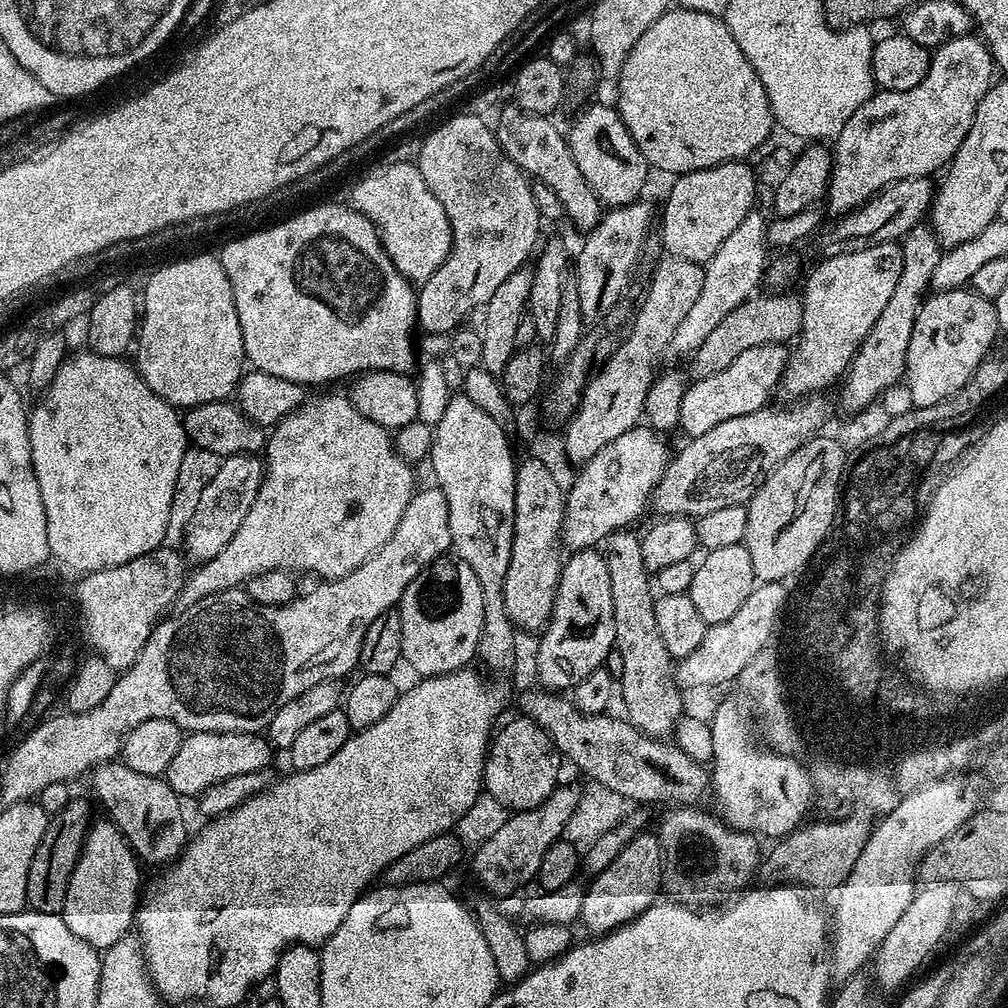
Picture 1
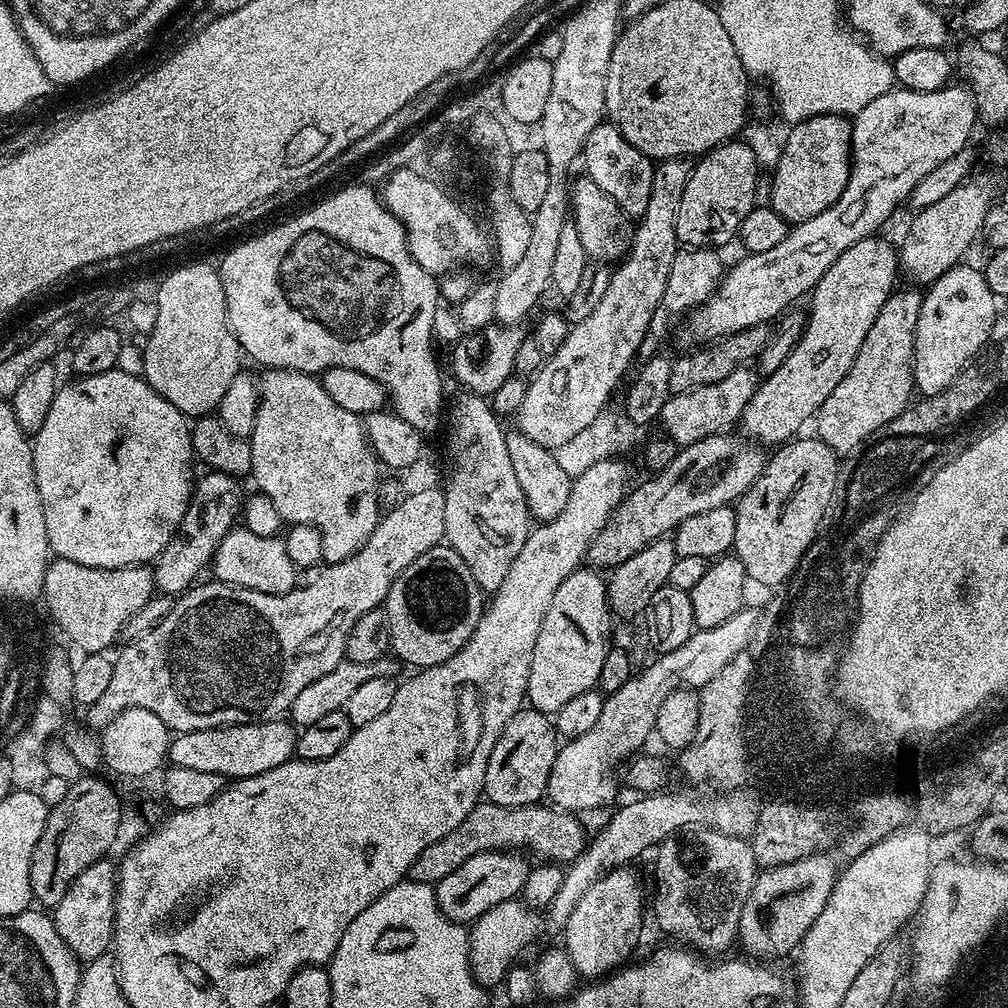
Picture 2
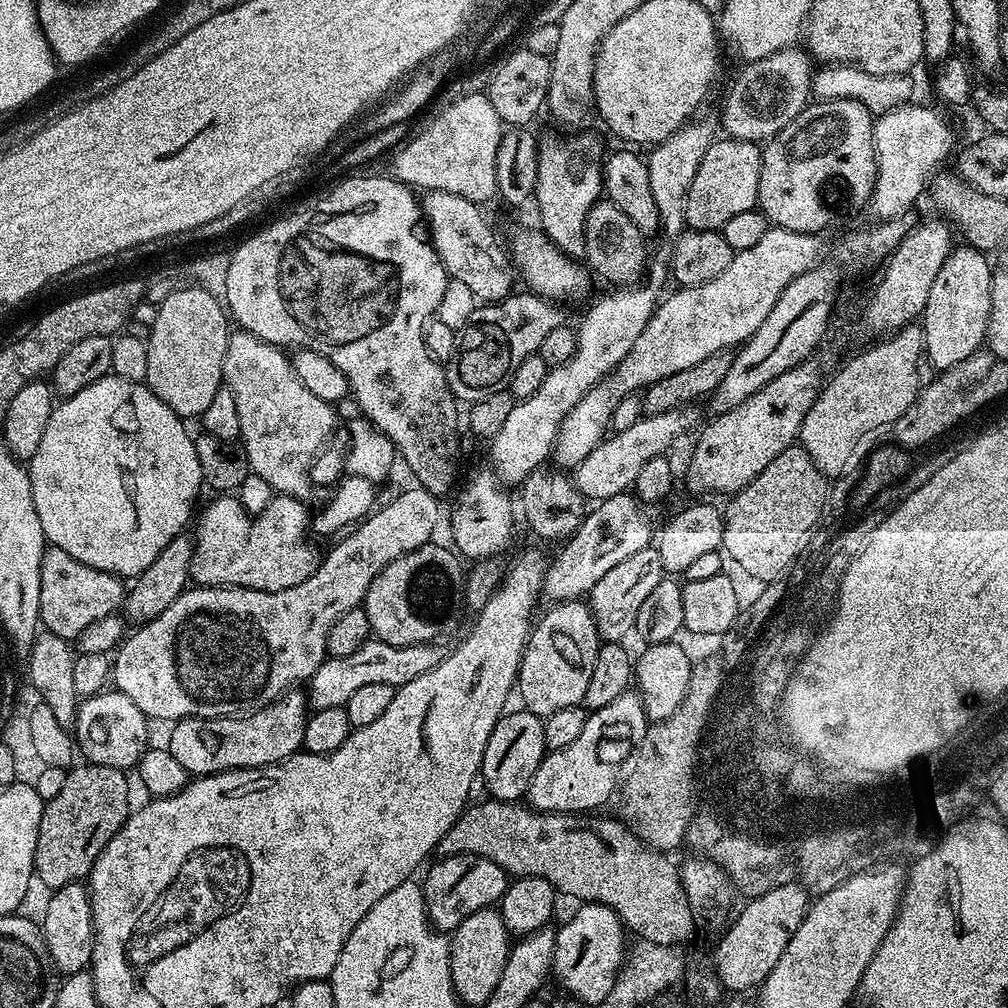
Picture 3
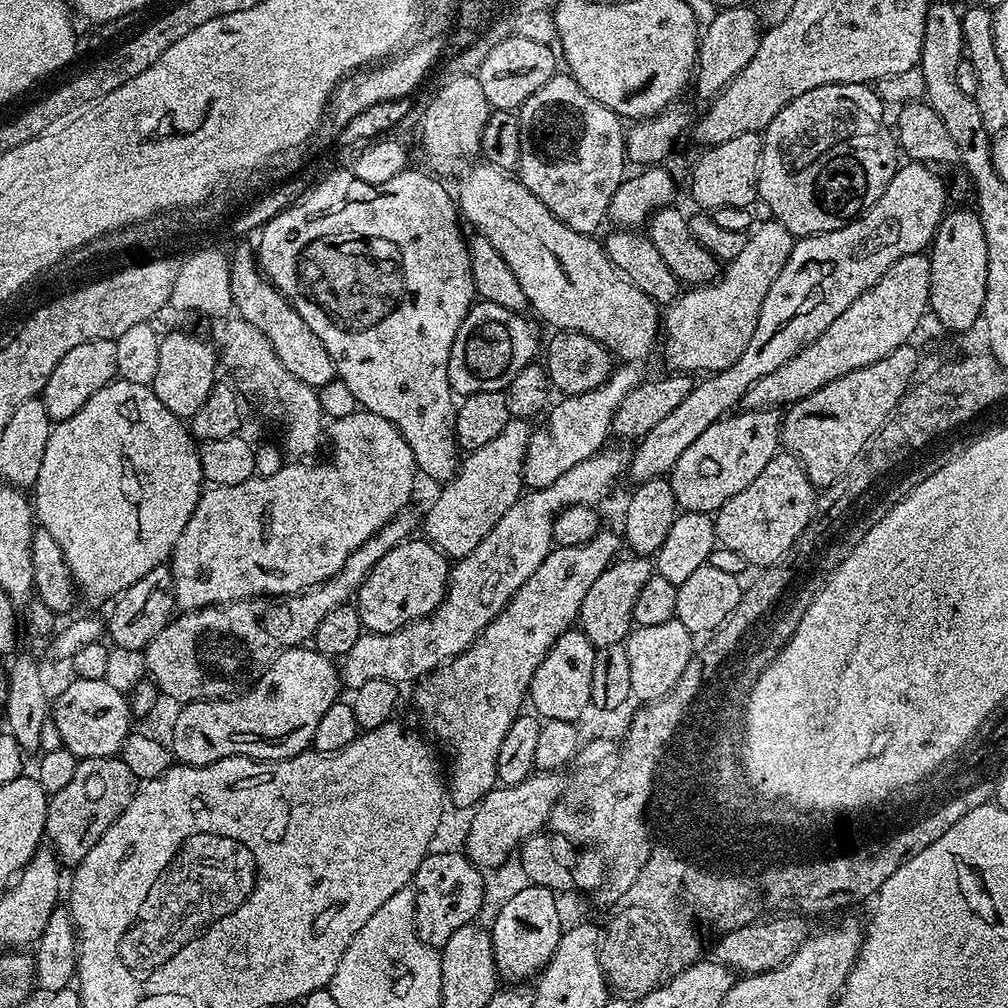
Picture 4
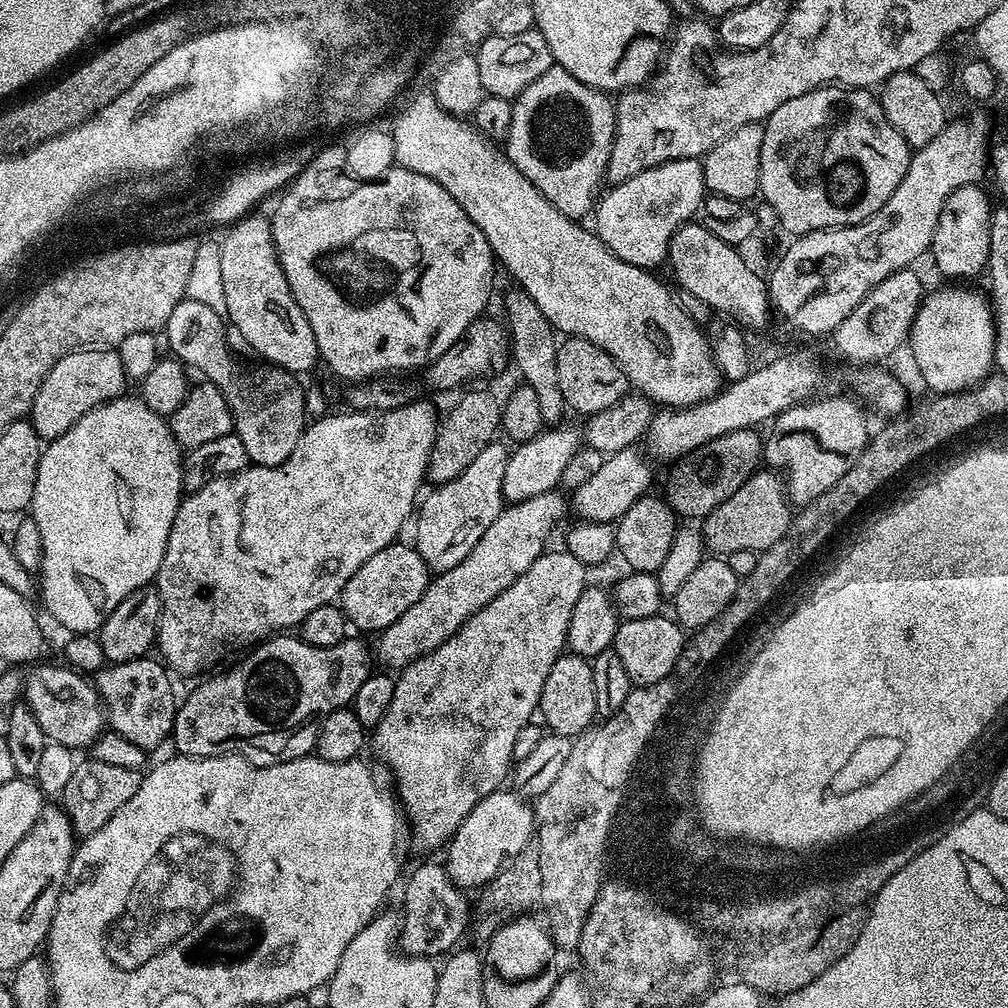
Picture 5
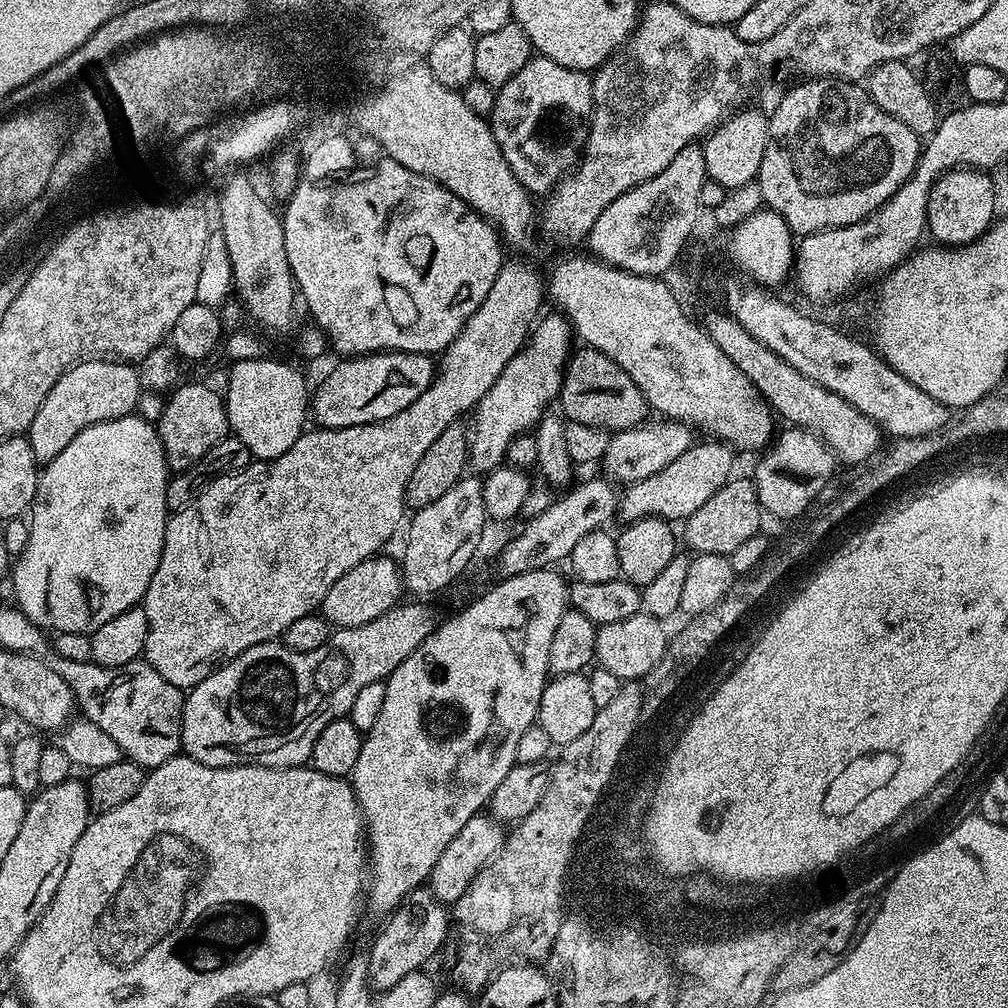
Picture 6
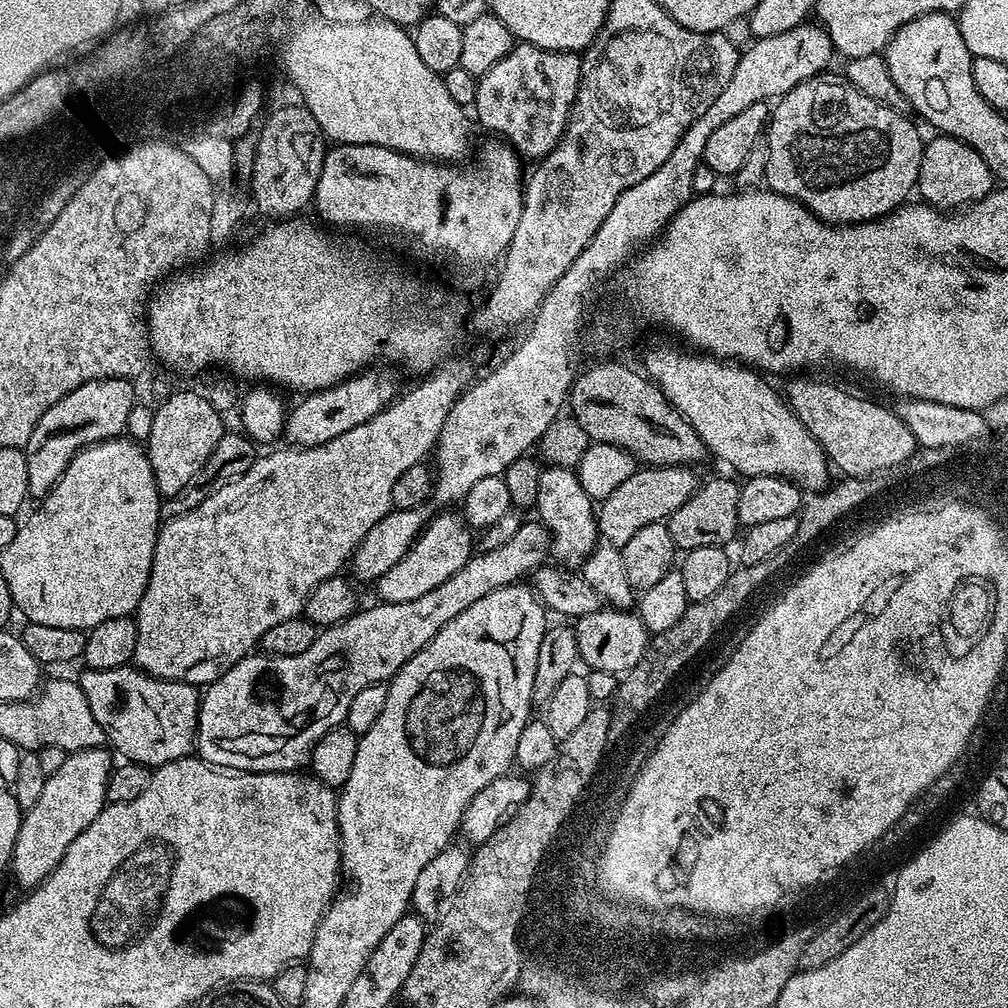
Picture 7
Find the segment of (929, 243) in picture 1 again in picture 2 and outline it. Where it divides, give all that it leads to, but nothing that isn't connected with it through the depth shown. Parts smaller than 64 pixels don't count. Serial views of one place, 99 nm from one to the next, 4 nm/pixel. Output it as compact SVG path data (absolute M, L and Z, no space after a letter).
M893 291L880 307L874 326L870 326L870 334L866 334L866 342L862 342L862 350L858 350L858 358L854 358L854 366L846 370L846 378L838 382L838 387L830 393L826 402L822 402L814 417L815 435L838 454L871 441L879 428L887 429L892 420L913 403L914 338L924 298L919 291L900 291Z

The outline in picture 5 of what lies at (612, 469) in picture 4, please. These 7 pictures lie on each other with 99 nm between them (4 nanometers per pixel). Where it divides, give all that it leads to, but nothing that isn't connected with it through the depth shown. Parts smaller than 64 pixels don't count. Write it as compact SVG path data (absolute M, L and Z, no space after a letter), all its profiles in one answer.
M560 490L544 492L516 504L509 503L498 514L490 530L482 534L478 546L474 546L474 550L470 550L470 554L466 554L458 566L433 575L422 598L418 598L418 602L414 602L414 606L410 606L410 610L398 618L398 622L379 633L377 640L380 641L376 648L374 644L375 659L379 663L381 660L388 668L399 670L442 646L442 642L450 639L471 616L494 602L502 590L526 574L536 559L544 555L556 523L564 516L564 508L566 512L566 496Z

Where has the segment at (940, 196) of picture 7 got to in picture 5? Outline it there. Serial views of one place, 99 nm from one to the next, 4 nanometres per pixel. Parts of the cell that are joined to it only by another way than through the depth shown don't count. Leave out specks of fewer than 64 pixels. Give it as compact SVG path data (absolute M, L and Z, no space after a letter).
M967 184L950 198L942 206L942 214L938 214L938 226L934 230L934 238L930 249L930 257L936 263L936 268L944 276L949 276L952 282L968 282L971 276L976 276L985 271L988 267L988 255L990 254L990 218L994 207L993 201L988 201L988 196L983 192L980 184Z

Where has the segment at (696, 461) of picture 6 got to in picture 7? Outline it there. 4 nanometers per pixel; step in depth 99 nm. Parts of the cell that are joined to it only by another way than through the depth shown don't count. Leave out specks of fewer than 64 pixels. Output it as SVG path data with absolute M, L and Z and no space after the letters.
M688 466L641 467L614 494L610 494L598 508L598 532L607 543L622 546L642 530L642 526L659 524L678 510L692 497L698 487L698 479Z

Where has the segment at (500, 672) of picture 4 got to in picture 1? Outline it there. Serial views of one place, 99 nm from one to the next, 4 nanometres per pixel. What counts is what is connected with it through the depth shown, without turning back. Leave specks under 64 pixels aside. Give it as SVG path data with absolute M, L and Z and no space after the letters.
M823 395L792 402L789 408L765 406L754 410L754 414L742 414L742 418L729 418L728 421L706 430L706 434L691 437L688 445L680 453L673 455L668 462L668 469L662 474L658 486L652 491L650 501L653 509L660 511L661 517L683 516L699 518L711 514L713 510L723 510L726 506L747 505L758 486L772 473L794 450L801 448L807 440L821 431L828 420L828 404Z

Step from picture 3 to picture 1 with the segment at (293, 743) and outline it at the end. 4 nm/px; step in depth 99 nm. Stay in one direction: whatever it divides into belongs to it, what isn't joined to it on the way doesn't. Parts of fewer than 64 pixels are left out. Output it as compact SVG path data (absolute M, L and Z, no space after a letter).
M189 732L184 737L178 754L170 762L166 779L181 798L199 797L214 782L234 778L234 774L263 772L272 760L274 749L263 735L255 732Z

